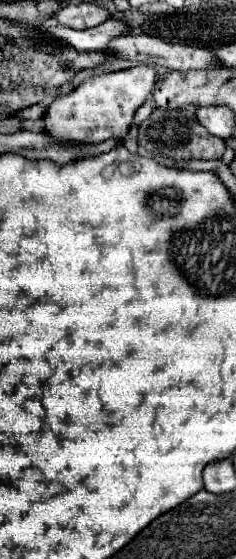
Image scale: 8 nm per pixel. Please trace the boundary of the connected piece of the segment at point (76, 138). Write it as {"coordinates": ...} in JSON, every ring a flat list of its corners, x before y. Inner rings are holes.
{"coordinates":[[134,66,128,70,94,76,82,82,70,94,56,98,48,106,46,116,42,118,42,122,46,124,46,132,64,142,88,142,88,144,98,144,112,136,124,138,130,130,134,112,154,90,154,78,156,70,150,66]]}

